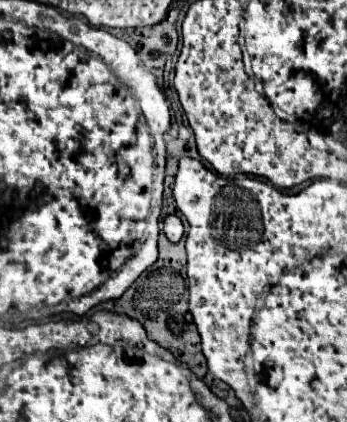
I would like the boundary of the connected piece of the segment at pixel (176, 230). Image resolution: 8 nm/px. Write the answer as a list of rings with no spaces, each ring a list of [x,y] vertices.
[[[168,215],[164,219],[164,235],[168,237],[168,241],[178,243],[182,239],[182,233],[184,233],[184,227],[182,227],[178,215]]]

